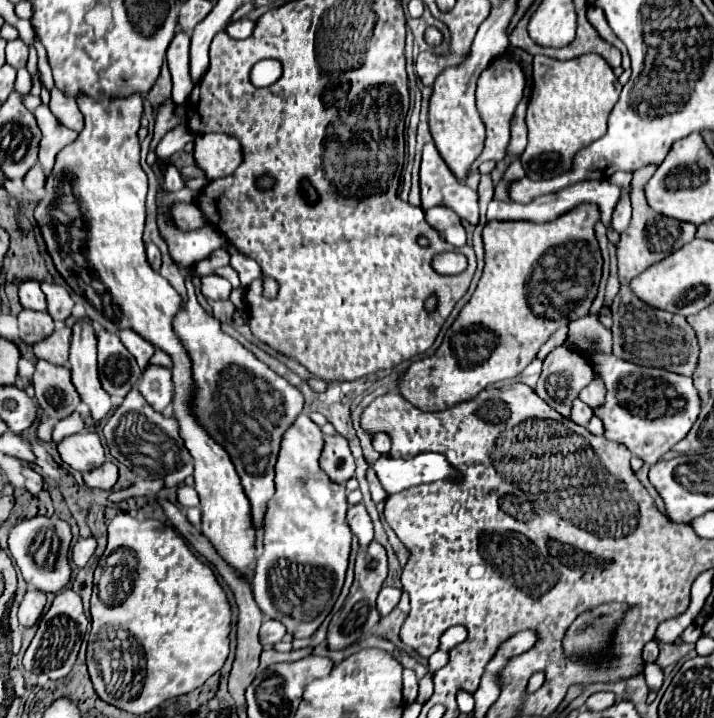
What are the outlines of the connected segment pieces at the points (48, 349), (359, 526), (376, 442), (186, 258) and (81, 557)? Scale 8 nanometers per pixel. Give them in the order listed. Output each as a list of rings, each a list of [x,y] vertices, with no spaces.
[[[58,327],[48,339],[34,345],[34,355],[54,365],[66,365],[68,347],[70,347],[70,327]]]
[[[362,503],[350,507],[346,514],[346,521],[352,529],[352,533],[358,537],[360,547],[368,547],[374,538],[374,529],[370,515]]]
[[[386,433],[374,435],[372,445],[379,453],[390,453],[390,439],[388,439]]]
[[[182,189],[176,193],[158,191],[158,227],[160,235],[168,243],[172,259],[182,267],[192,267],[196,261],[206,259],[212,251],[224,245],[224,237],[214,226],[205,226],[194,231],[174,229],[170,223],[170,205],[174,201],[194,201],[196,193]]]
[[[88,537],[88,539],[80,539],[74,547],[72,547],[72,561],[76,567],[84,567],[88,563],[88,559],[94,555],[96,549],[96,539]]]

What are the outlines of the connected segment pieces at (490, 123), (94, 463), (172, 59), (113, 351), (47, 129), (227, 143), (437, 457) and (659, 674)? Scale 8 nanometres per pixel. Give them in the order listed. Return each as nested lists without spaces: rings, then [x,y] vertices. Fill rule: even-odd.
[[[512,53],[508,55],[511,55],[511,58],[507,56],[507,57],[499,57],[498,59],[496,59],[494,63],[490,64],[490,67],[487,67],[486,69],[484,69],[484,71],[482,71],[482,75],[480,75],[480,79],[478,79],[478,87],[476,87],[476,107],[478,107],[478,113],[480,113],[480,117],[482,117],[482,121],[484,121],[484,127],[486,127],[486,147],[484,147],[484,151],[482,151],[482,157],[480,157],[480,161],[476,161],[476,163],[472,165],[472,171],[476,171],[476,169],[478,169],[478,165],[480,165],[482,161],[486,161],[486,159],[494,159],[494,161],[502,161],[502,159],[506,157],[506,149],[508,149],[508,143],[510,143],[510,123],[512,123],[512,117],[514,117],[514,109],[516,109],[516,105],[518,105],[518,101],[522,99],[522,91],[524,91],[524,85],[526,85],[526,79],[524,79],[524,73],[522,73],[522,67],[520,67],[520,65],[518,65],[518,61],[516,61],[514,57],[512,57]]]
[[[84,429],[60,441],[58,453],[64,463],[68,463],[72,469],[82,471],[82,473],[92,471],[94,467],[100,467],[106,461],[100,435],[90,429]]]
[[[178,31],[166,53],[168,67],[172,73],[172,100],[176,105],[185,105],[194,87],[189,74],[190,40],[186,31]]]
[[[108,331],[98,333],[98,369],[104,391],[118,399],[124,399],[140,377],[136,359],[132,359],[120,337]]]
[[[38,107],[34,111],[38,127],[42,131],[42,141],[40,141],[40,153],[38,153],[38,161],[44,167],[46,173],[52,171],[54,163],[56,163],[56,155],[70,145],[76,139],[76,131],[70,131],[66,127],[62,127],[56,117],[50,113],[48,107]]]
[[[224,133],[198,135],[194,142],[193,156],[198,169],[204,171],[206,179],[214,181],[220,177],[228,177],[238,169],[238,165],[242,163],[242,147],[234,137],[228,137]]]
[[[420,453],[412,459],[394,459],[389,454],[380,455],[372,465],[384,491],[388,495],[400,493],[406,487],[434,483],[438,479],[454,477],[456,471],[440,453]]]
[[[655,662],[646,663],[645,678],[649,689],[658,691],[663,684],[664,671]]]

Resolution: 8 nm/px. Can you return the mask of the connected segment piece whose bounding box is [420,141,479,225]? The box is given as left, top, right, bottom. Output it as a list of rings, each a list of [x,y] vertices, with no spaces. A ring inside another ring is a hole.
[[[434,141],[424,145],[420,189],[422,207],[444,205],[452,209],[460,219],[466,219],[472,225],[479,223],[478,193],[452,175],[452,171],[440,157]]]

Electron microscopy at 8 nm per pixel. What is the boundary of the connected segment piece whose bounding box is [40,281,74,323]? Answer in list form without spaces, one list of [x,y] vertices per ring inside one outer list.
[[[42,281],[40,287],[42,287],[42,291],[46,295],[46,301],[48,301],[48,313],[52,315],[54,321],[62,323],[72,313],[72,307],[74,307],[74,301],[72,301],[70,293],[56,283]]]

